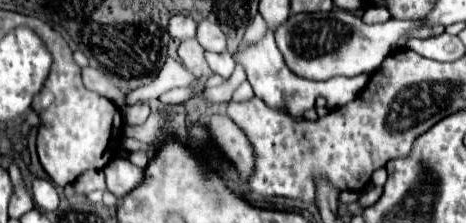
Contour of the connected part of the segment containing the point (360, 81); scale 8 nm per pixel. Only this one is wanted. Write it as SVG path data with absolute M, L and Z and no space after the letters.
M267 30L267 34L263 36L261 42L253 44L253 46L245 46L243 50L235 50L233 52L235 62L239 62L245 68L247 80L255 92L257 98L261 98L265 104L269 104L269 108L277 108L285 114L289 114L291 118L301 120L303 112L315 106L315 100L319 96L329 96L329 94L351 94L351 100L365 88L369 76L361 74L361 76L353 76L353 78L345 78L345 76L337 76L337 78L329 78L325 82L313 82L307 78L299 78L295 76L287 66L285 60L275 44L273 32Z

